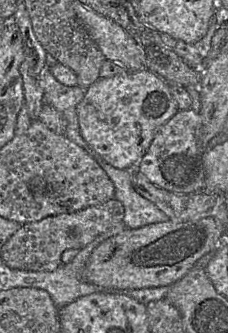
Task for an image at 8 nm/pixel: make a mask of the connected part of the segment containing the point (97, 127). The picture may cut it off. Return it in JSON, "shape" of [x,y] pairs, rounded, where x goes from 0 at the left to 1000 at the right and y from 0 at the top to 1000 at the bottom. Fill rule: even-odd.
{"shape":[[[640,207],[557,213],[482,234],[434,234],[373,267],[368,294],[333,327],[351,399],[386,438],[465,489],[535,511],[596,511],[684,390],[785,333],[754,291],[741,249]]]}

